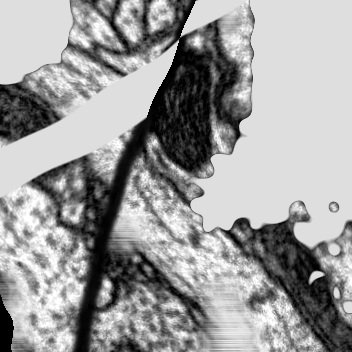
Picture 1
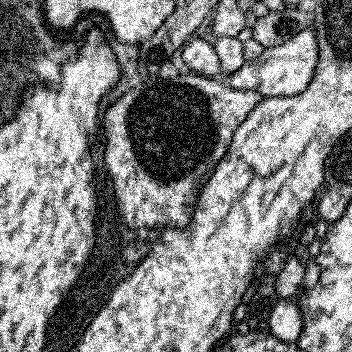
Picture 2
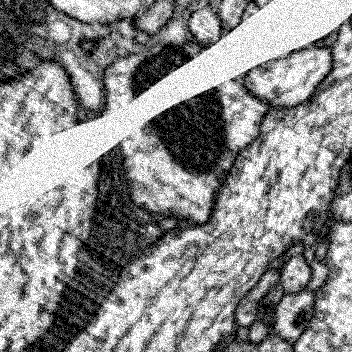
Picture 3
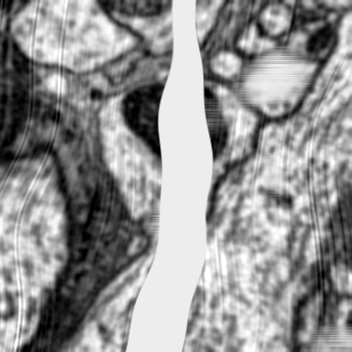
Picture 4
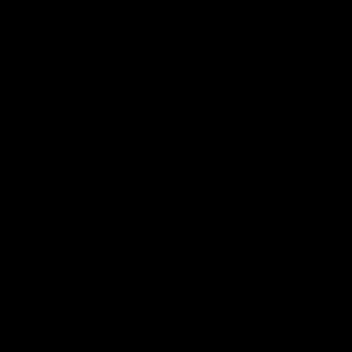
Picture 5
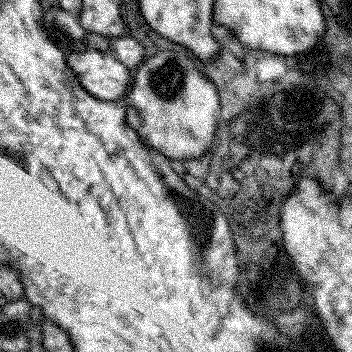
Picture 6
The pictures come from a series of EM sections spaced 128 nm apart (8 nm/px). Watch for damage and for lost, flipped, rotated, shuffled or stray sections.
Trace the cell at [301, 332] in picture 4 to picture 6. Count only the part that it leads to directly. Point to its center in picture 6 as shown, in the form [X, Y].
[55, 340]

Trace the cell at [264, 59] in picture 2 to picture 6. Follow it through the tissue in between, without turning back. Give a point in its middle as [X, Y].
[105, 77]

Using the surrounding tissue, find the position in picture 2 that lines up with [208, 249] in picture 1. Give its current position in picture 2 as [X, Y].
[168, 281]

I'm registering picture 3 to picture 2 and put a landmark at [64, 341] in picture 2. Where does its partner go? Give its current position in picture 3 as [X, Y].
[73, 328]

